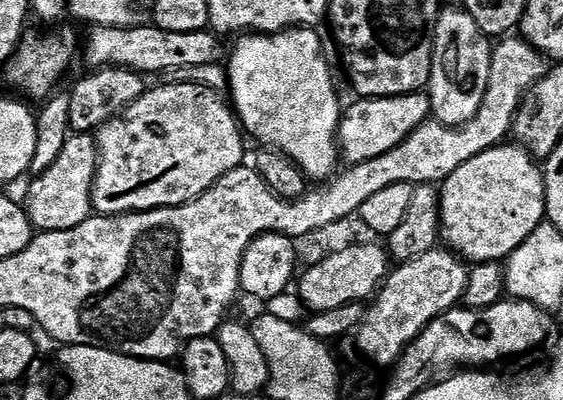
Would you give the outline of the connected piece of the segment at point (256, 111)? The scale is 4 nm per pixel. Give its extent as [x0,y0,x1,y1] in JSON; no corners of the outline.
[227,28,343,180]

